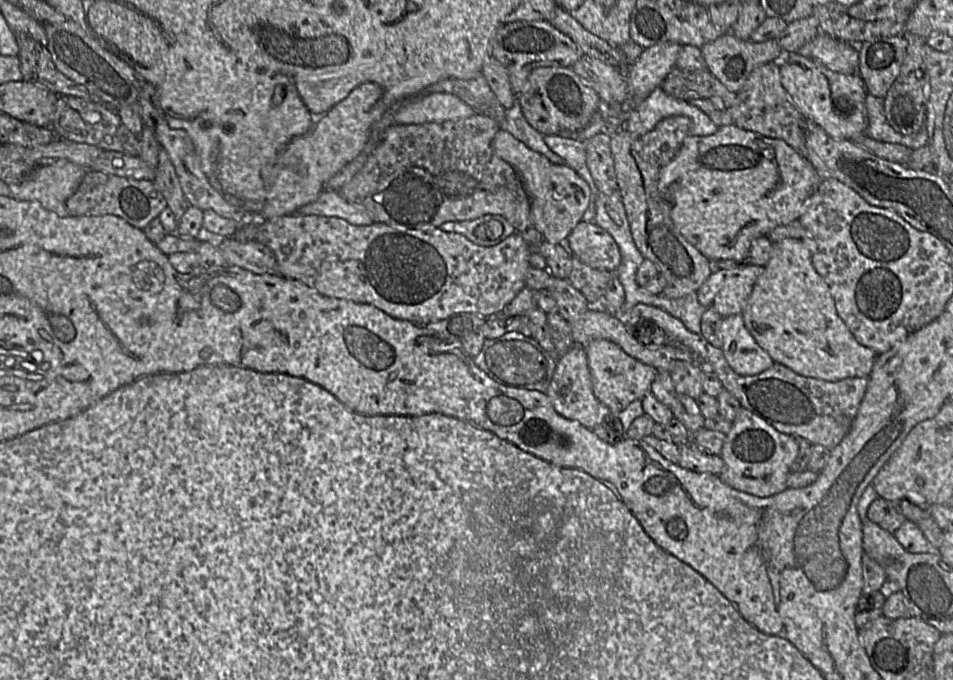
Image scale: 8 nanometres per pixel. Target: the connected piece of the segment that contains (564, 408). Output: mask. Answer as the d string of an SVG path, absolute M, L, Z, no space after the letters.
M572 345L566 354L557 360L546 395L559 415L569 420L576 420L588 429L606 424L610 416L610 409L593 394L585 347Z

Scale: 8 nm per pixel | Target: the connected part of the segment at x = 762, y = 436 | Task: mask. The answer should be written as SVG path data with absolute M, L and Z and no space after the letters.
M741 407L720 453L724 467L719 478L736 490L769 497L787 489L787 479L797 454L794 437L777 431L762 417Z

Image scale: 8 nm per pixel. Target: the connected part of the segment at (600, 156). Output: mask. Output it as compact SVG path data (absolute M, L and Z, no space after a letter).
M600 132L585 143L587 166L598 192L605 195L611 195L617 191L617 179L610 142L611 137L607 133Z

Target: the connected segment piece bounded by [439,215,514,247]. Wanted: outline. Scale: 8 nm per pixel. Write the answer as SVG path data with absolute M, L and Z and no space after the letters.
M485 215L476 220L448 222L439 229L463 235L481 247L493 247L514 233L514 227L499 215Z

